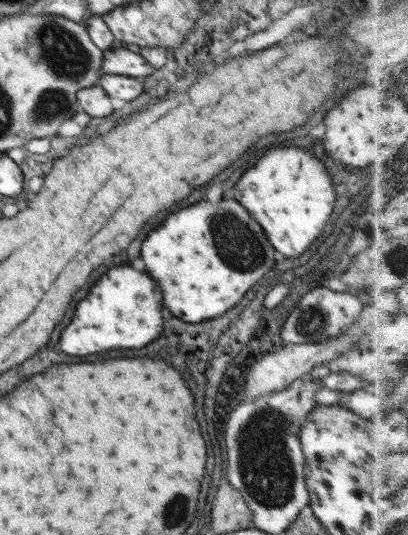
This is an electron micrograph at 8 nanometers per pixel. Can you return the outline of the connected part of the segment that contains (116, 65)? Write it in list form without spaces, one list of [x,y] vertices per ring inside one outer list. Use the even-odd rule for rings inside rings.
[[[126,47],[103,51],[102,56],[102,66],[97,75],[98,81],[106,74],[145,79],[156,70],[154,66],[146,63],[144,57],[132,53]]]

